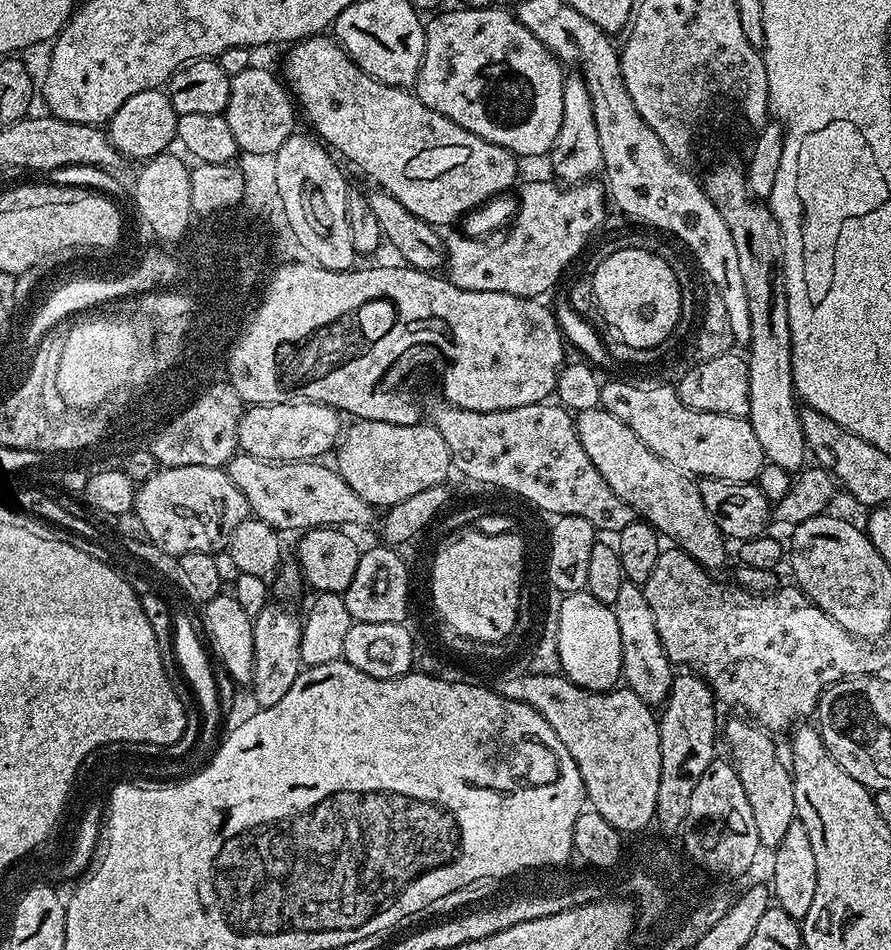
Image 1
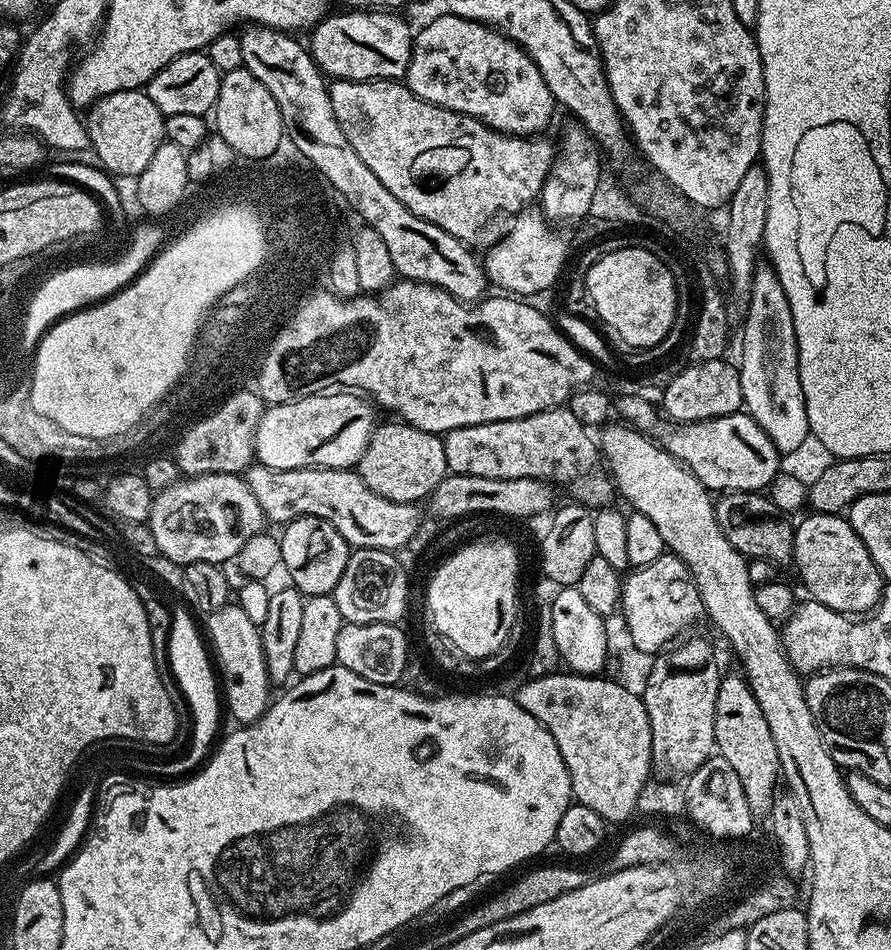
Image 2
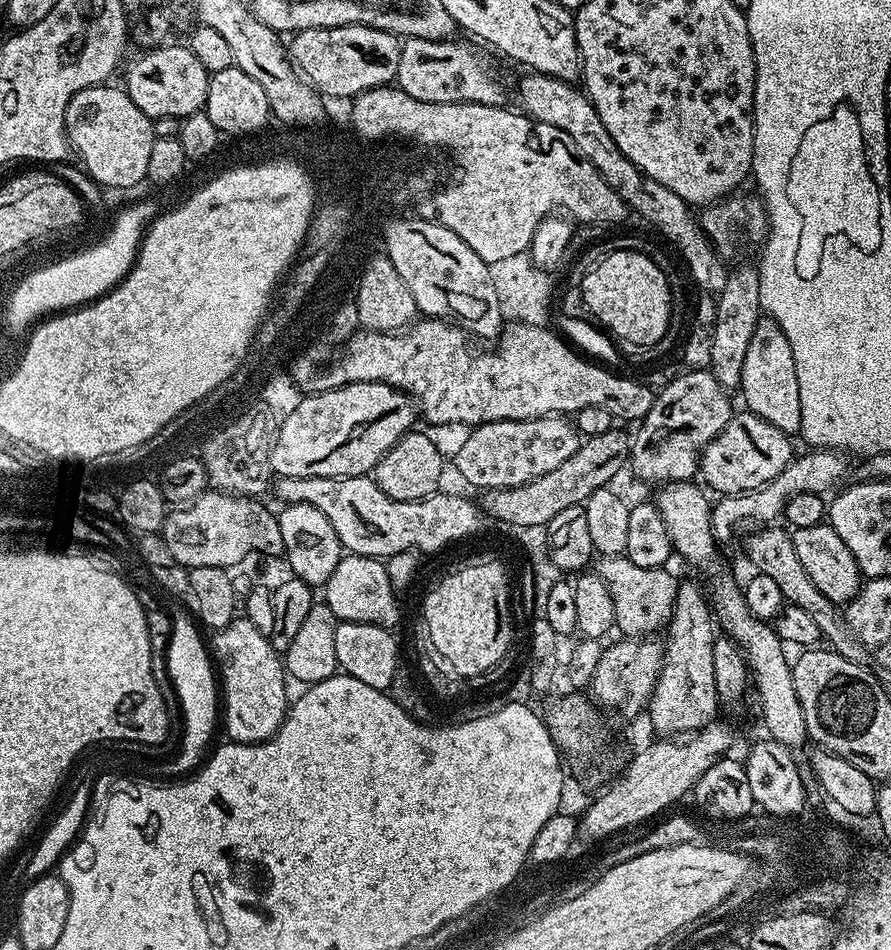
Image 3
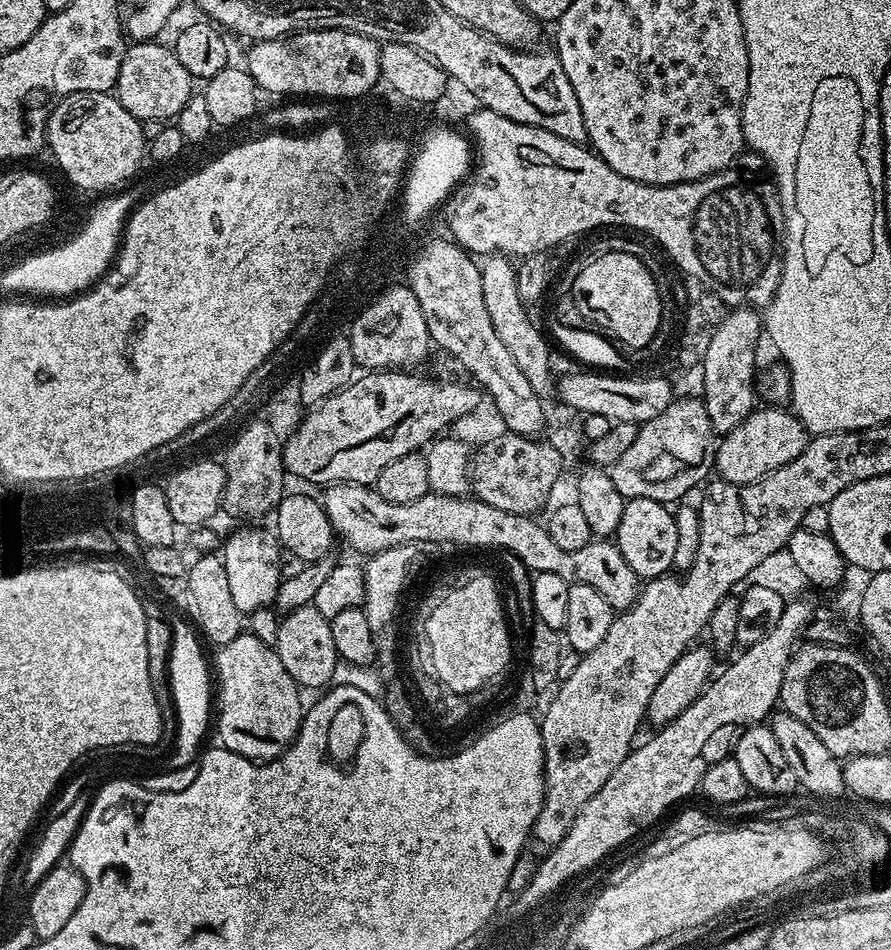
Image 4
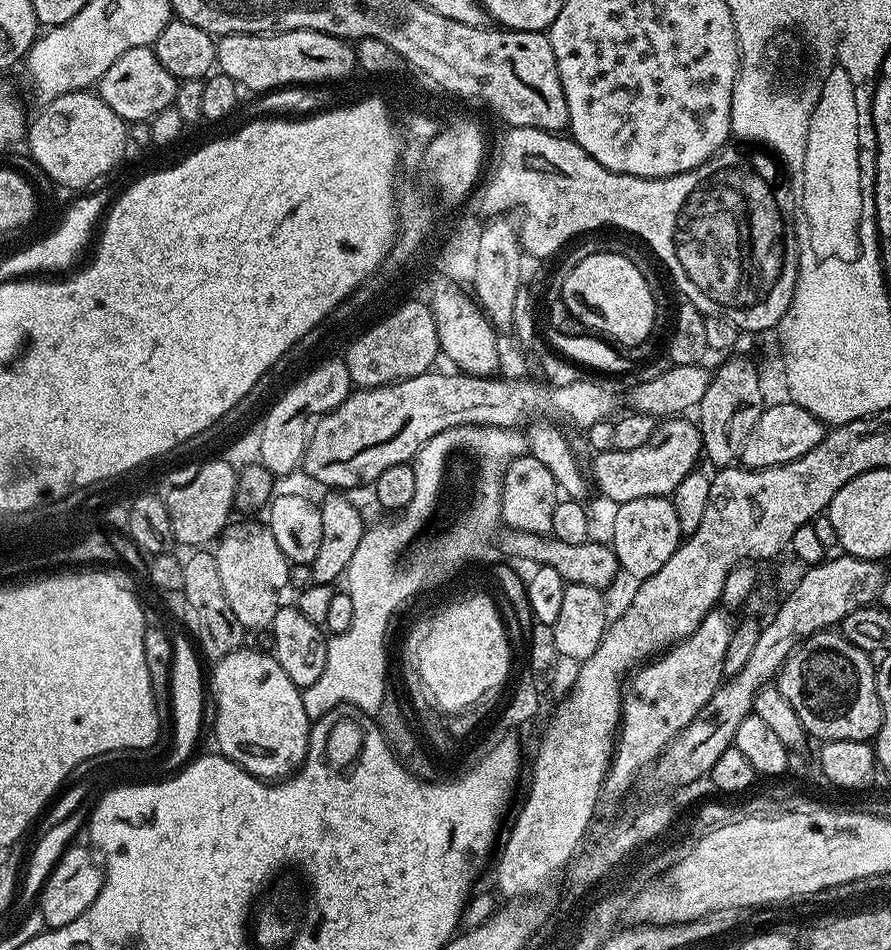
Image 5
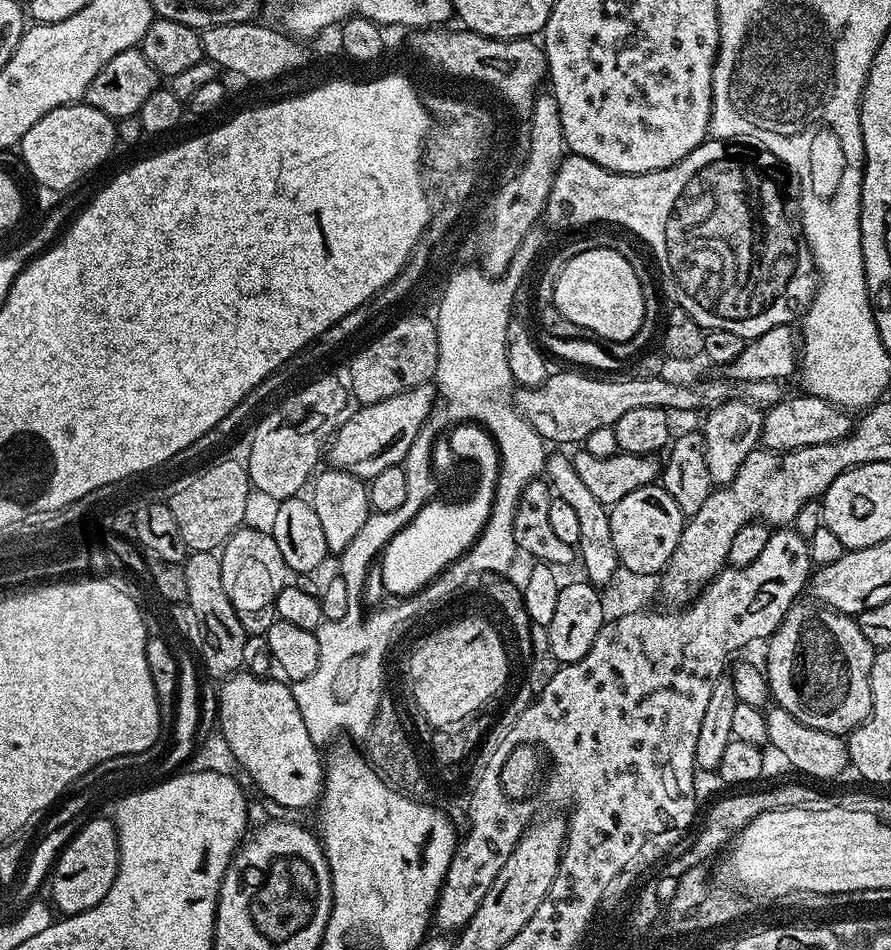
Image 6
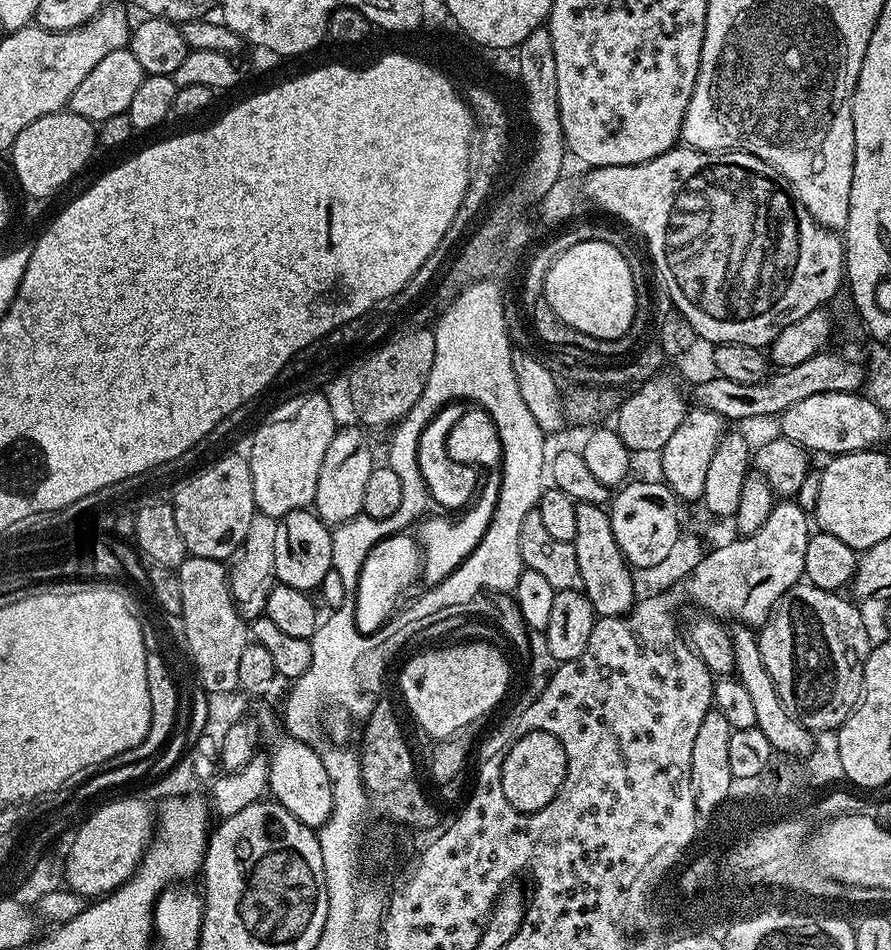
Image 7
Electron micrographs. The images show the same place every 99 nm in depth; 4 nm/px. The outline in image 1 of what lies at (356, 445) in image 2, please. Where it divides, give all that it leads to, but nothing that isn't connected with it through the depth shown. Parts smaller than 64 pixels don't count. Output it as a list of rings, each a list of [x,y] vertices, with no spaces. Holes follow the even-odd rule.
[[[298,402],[297,404],[253,404],[245,407],[237,424],[239,451],[263,460],[316,460],[324,458],[337,447],[342,436],[341,413],[328,404]]]

